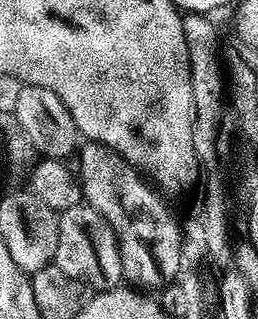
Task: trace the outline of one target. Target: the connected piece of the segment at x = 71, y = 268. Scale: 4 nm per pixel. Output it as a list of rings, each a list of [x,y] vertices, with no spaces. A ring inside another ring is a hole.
[[[82,202],[71,206],[71,210],[63,210],[59,213],[59,246],[55,246],[55,258],[53,264],[63,270],[71,278],[79,278],[84,284],[88,284],[93,290],[108,290],[116,288],[122,283],[121,276],[126,275],[125,261],[123,259],[123,245],[118,237],[116,230],[88,204]]]

